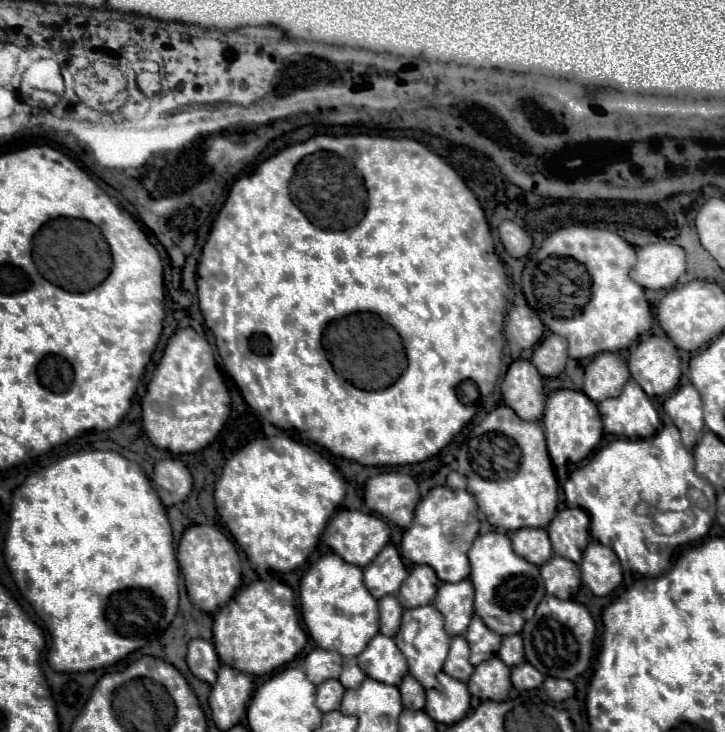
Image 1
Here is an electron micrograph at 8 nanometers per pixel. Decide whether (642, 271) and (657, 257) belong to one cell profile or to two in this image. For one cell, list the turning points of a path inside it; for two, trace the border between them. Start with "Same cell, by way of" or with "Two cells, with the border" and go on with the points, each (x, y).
Same cell, by way of (652, 267)

